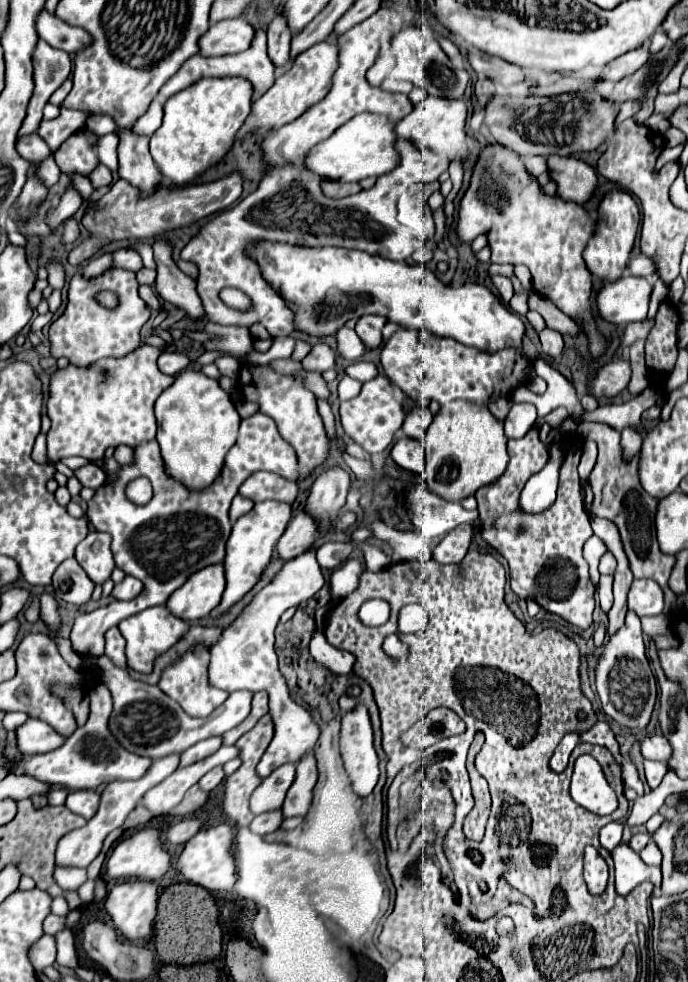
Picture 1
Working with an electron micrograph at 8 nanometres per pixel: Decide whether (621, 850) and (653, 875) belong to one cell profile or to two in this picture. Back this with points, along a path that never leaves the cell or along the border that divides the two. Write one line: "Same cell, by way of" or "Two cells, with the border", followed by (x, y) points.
Same cell, by way of (647, 871), (654, 873)

